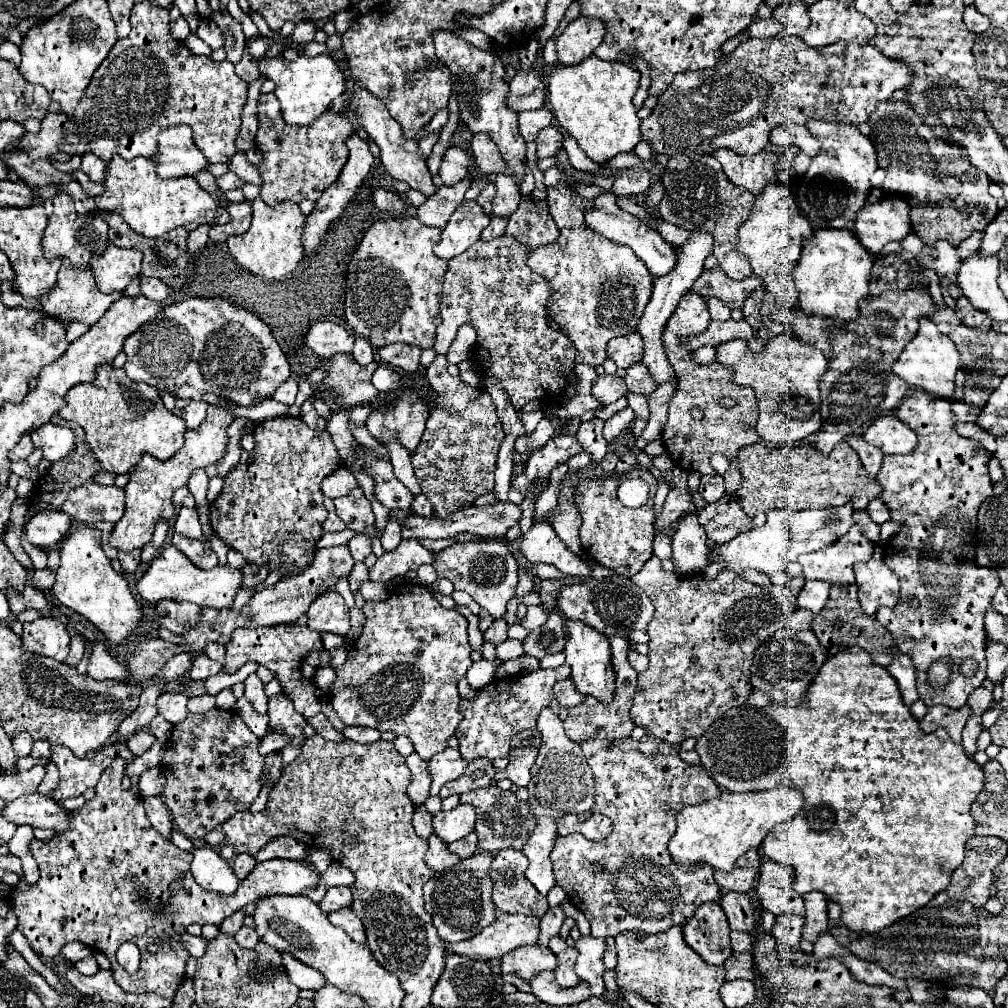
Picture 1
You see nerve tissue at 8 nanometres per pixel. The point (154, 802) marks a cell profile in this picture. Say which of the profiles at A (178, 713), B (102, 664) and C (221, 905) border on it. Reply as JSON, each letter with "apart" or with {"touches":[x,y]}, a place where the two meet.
{"A":"apart","B":"apart","C":{"touches":[150,822]}}

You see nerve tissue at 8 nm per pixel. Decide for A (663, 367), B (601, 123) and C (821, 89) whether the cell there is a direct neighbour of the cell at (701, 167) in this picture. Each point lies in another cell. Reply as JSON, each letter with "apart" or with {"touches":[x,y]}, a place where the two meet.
{"A":{"touches":[710,233]},"B":"apart","C":{"touches":[690,153]}}

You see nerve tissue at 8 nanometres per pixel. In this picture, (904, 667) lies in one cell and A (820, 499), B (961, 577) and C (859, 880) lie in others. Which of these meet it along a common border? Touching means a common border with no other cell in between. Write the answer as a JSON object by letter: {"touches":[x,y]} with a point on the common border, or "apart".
{"A":"apart","B":{"touches":[911,657]},"C":{"touches":[898,686]}}

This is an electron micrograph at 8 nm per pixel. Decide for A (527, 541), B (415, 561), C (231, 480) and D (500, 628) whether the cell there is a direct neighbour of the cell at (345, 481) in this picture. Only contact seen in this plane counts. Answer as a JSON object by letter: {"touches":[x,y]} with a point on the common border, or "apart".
{"A":"apart","B":"apart","C":{"touches":[325,477]},"D":"apart"}

